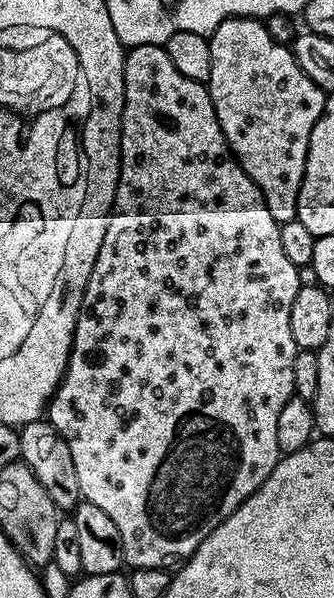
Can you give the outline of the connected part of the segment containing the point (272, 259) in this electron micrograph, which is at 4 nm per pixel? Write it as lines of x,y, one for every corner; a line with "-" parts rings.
152,43
151,45
128,48
125,52
125,108
121,118
121,172
117,182
117,192
113,198
113,210
109,215
107,233
103,233
103,245
99,249
95,269
91,269
91,277
87,281
87,289
83,293
83,305
79,309
79,317
75,325
69,364
65,370
65,376
62,377
60,385
57,386
57,392
49,401
47,418
53,424
54,429
67,441
67,449
71,449
71,458
75,460
75,473
79,477
82,500
91,505
99,505
99,509
103,509
103,513
107,513
107,517
111,517
111,521
115,521
115,529
119,529
119,537
123,541
125,563
128,566
131,565
130,568
159,569
163,567
173,569
191,558
195,549
199,549
199,545
203,545
203,541
207,541
209,534
233,510
239,505
243,505
243,501
247,501
261,488
263,481
267,481
267,477
275,469
278,459
282,458
283,453
279,449
279,413
282,412
283,405
287,405
287,401
294,398
293,366
299,350
295,345
295,337
291,337
291,305
295,305
295,293
303,285
303,279
297,276
300,275
299,268
291,265
291,261
287,261
287,256
283,254
283,245
279,241
280,232
281,228
275,221
275,217
271,217
271,209
267,209
260,189
255,185
255,181
251,181
251,177
247,177
245,170
237,164
233,150
230,149
223,137
223,129
215,117
215,105
209,96
208,86
191,81
191,77
183,77
183,73
179,73
179,69
175,69
175,64
172,63
171,57
165,52
162,44

